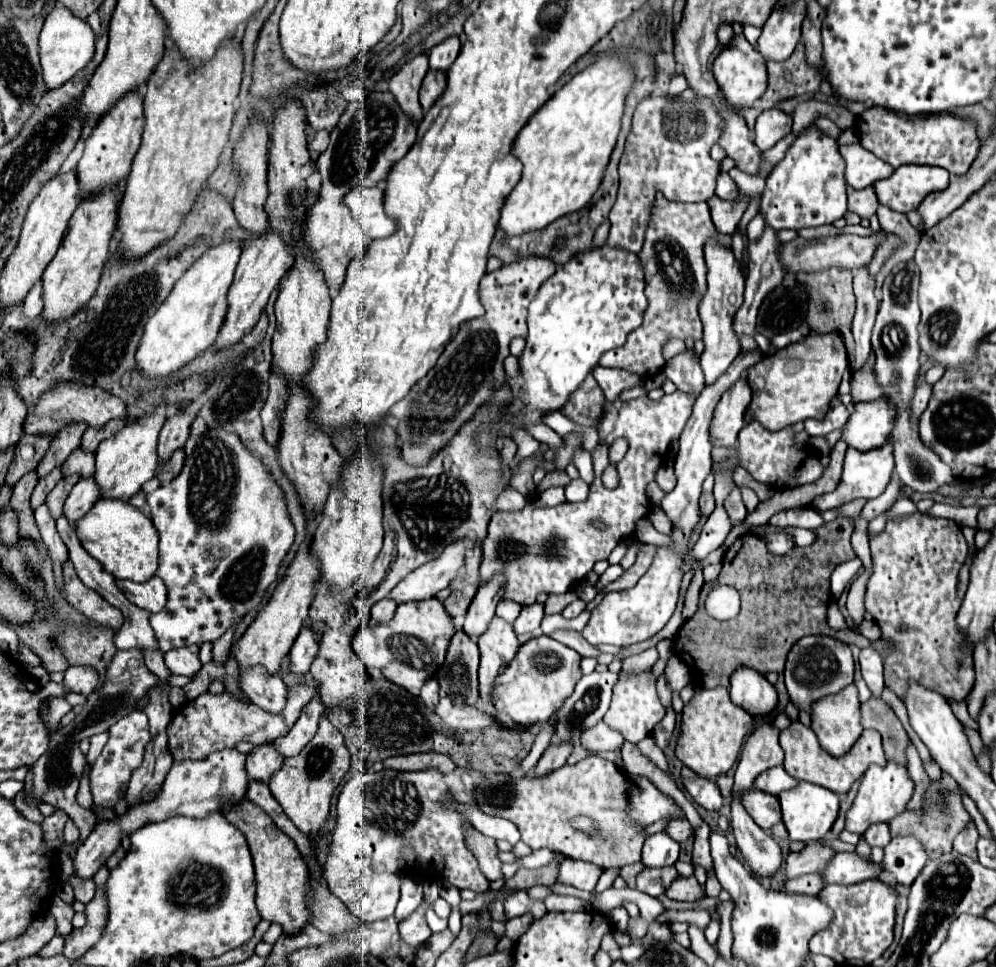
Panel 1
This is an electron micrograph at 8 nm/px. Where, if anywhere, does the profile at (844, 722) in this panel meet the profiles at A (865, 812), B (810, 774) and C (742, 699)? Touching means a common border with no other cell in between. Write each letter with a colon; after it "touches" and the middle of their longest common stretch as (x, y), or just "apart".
A: apart
B: touches (827, 751)
C: apart

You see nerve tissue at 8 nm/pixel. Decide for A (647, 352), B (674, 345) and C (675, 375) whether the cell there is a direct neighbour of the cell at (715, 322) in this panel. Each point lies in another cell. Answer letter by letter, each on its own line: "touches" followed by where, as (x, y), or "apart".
A: touches (706, 286)
B: apart
C: touches (702, 370)

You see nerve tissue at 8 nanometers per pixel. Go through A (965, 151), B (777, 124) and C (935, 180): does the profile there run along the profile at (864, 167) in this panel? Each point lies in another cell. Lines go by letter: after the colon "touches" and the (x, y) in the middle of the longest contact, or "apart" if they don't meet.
A: touches (876, 155)
B: apart
C: touches (884, 177)

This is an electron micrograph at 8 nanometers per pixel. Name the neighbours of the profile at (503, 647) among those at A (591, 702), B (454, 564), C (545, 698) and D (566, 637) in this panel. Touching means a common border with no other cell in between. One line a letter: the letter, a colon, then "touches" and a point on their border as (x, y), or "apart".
A: apart
B: apart
C: touches (501, 671)
D: apart

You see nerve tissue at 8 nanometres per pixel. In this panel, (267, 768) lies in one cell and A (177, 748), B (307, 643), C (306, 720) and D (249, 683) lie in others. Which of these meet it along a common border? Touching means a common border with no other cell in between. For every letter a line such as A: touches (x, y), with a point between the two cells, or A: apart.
A: touches (263, 743)
B: apart
C: touches (278, 751)
D: apart

